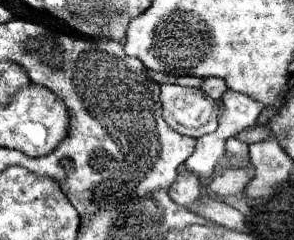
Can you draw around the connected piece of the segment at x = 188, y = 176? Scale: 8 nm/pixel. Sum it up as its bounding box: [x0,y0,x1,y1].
[169,171,201,207]

